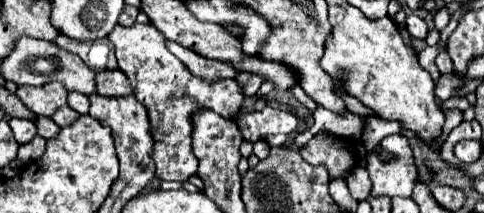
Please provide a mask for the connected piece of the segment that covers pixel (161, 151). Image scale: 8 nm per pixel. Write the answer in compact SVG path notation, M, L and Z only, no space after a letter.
M136 22L130 28L118 24L108 40L114 44L118 68L128 76L134 96L148 110L150 134L154 138L152 160L156 166L156 176L160 180L186 182L198 168L198 160L192 152L192 116L200 108L208 108L222 118L232 120L244 102L242 86L234 78L204 80L190 74L190 70L168 52L166 38L152 24Z

